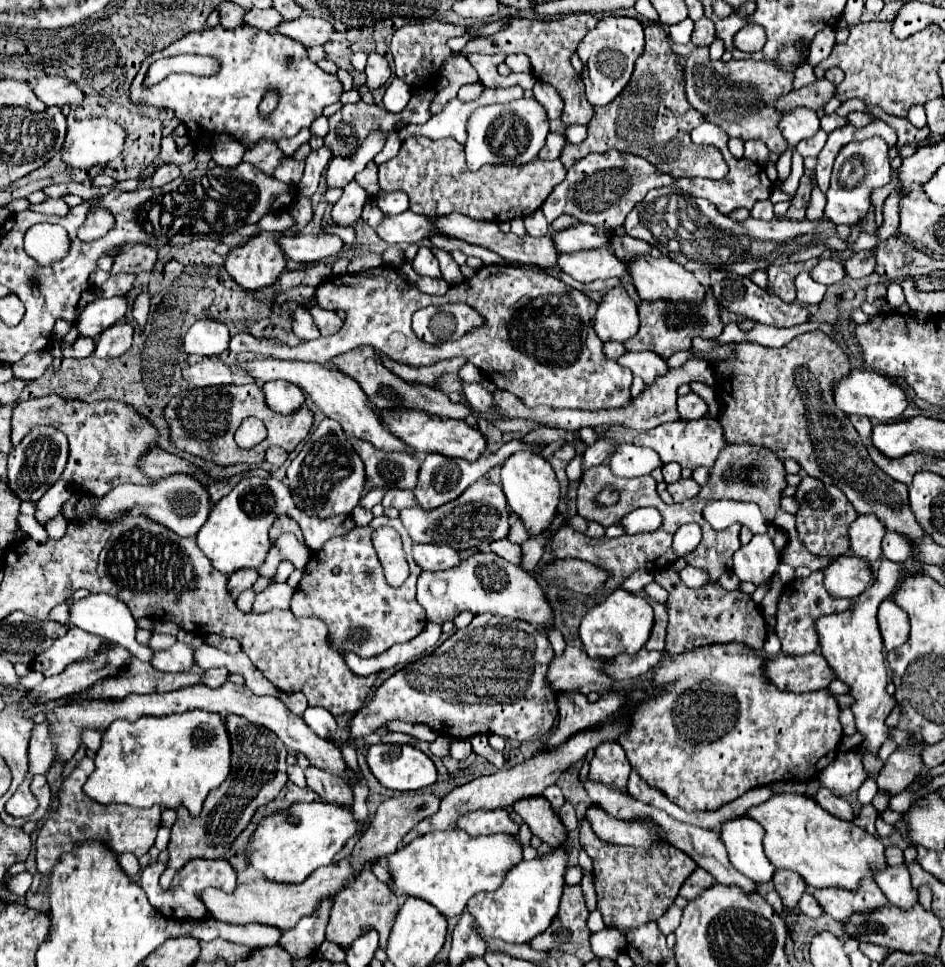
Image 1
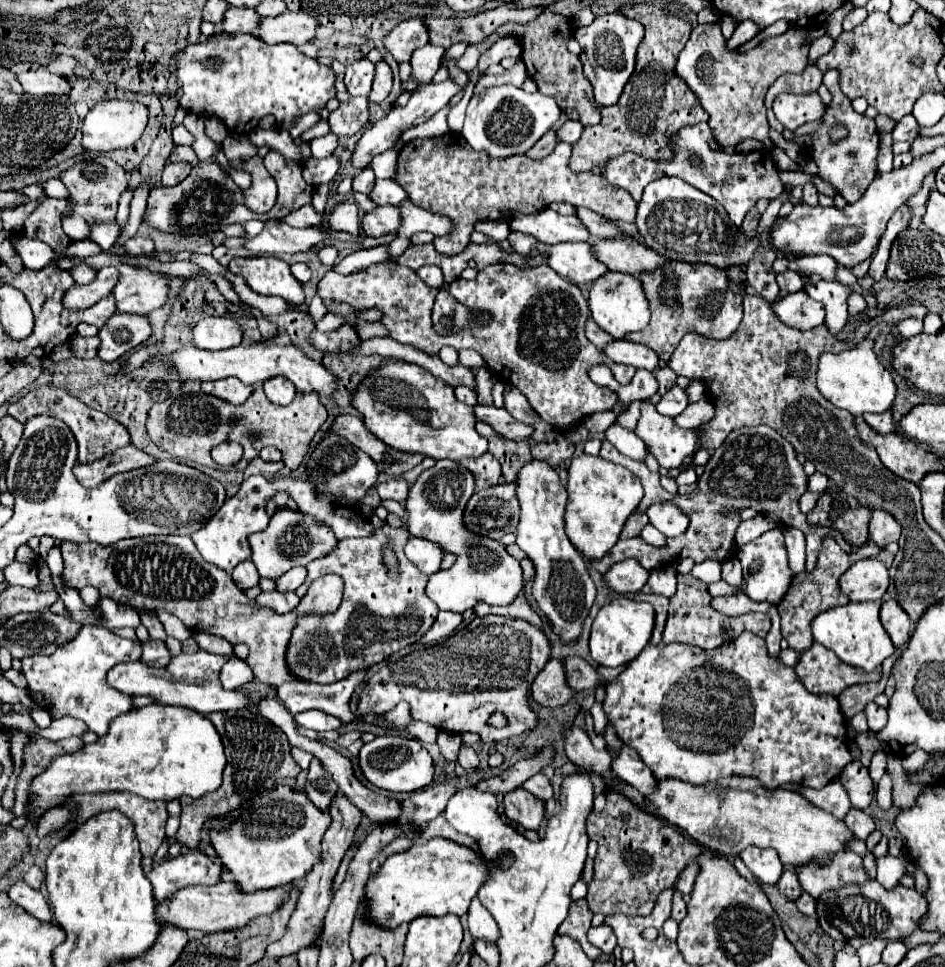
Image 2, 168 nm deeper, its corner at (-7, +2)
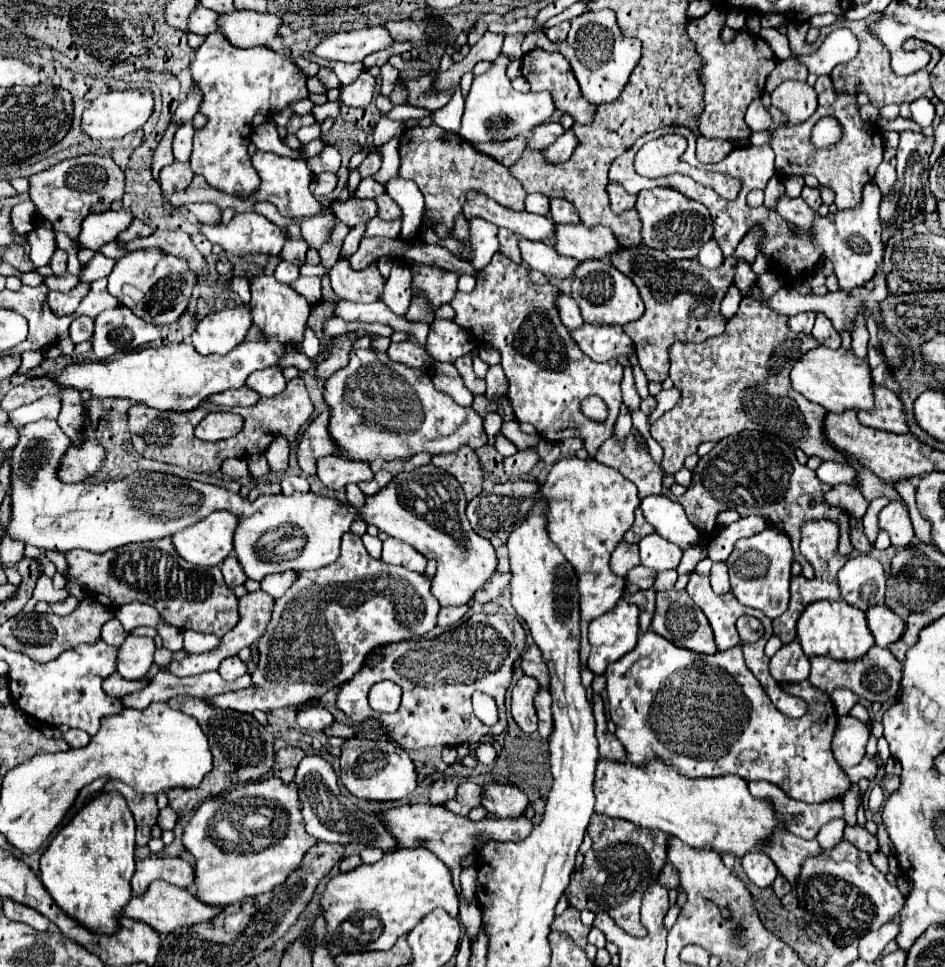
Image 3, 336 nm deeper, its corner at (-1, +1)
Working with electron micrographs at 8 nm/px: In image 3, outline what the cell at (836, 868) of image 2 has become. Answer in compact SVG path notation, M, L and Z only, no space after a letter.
M779 831L773 837L771 845L767 845L763 851L773 859L781 875L795 885L799 879L799 869L803 867L803 861L807 861L807 857L817 857L823 849L815 839L807 841L789 831Z

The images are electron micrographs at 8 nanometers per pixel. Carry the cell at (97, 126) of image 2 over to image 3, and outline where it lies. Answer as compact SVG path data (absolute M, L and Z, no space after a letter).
M129 89L129 91L111 91L95 101L83 111L81 119L81 129L85 135L89 135L93 141L103 141L103 139L121 139L137 129L141 129L149 115L153 113L153 95L149 89Z

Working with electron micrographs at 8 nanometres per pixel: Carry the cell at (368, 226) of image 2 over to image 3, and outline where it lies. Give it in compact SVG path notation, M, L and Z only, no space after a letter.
M345 199L335 203L333 211L347 227L357 227L377 217L377 205L373 199Z

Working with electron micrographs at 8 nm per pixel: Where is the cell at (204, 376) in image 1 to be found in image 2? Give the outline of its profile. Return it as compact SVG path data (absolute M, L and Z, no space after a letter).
M233 378L203 384L201 390L205 394L221 398L221 400L225 400L229 404L243 404L253 394L253 386L245 386L245 384L241 384L239 380L233 380Z

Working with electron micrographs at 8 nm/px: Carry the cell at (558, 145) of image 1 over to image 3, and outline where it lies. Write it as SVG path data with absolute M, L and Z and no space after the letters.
M519 135L515 139L509 139L509 141L495 141L495 143L477 143L475 145L479 151L491 155L495 161L503 163L505 167L511 167L515 165L515 161L523 155L523 151L527 149L527 137Z

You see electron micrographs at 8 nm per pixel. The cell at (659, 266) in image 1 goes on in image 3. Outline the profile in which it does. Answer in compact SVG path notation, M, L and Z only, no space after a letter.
M557 225L555 249L561 255L577 261L605 259L621 249L617 237L607 227L585 227L581 225Z

